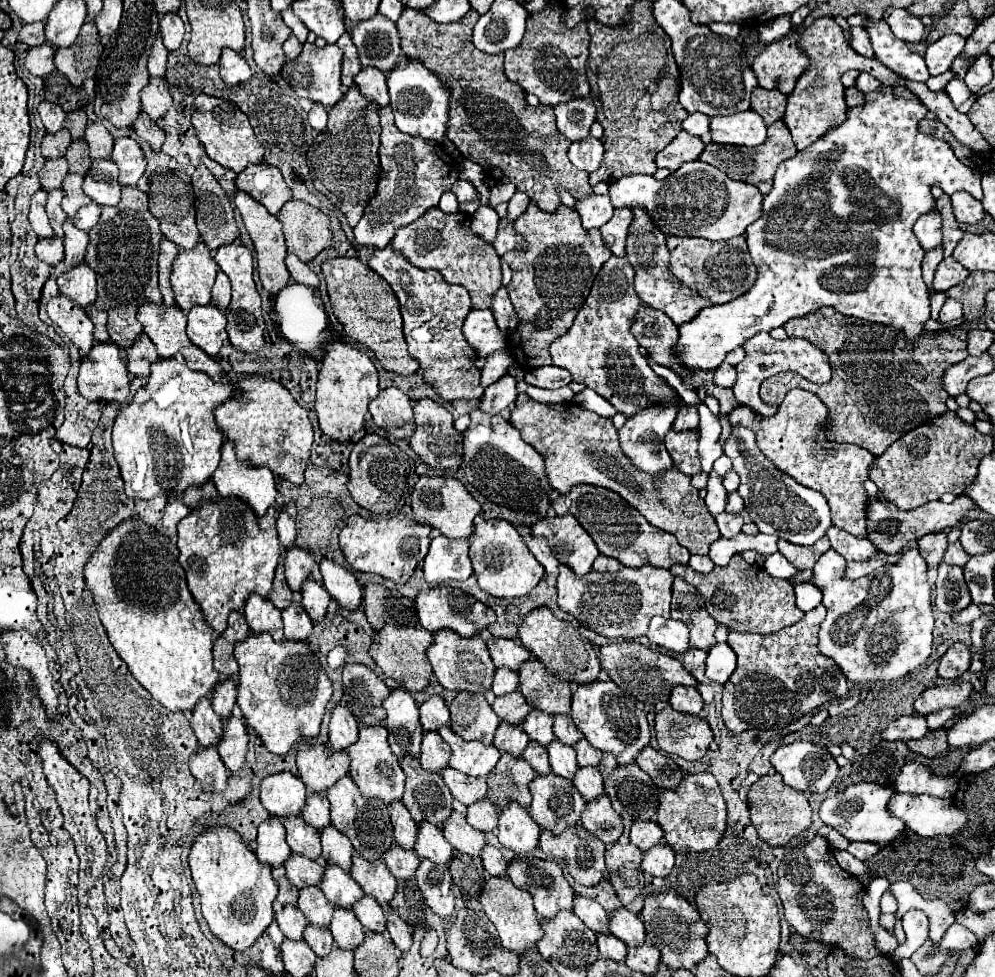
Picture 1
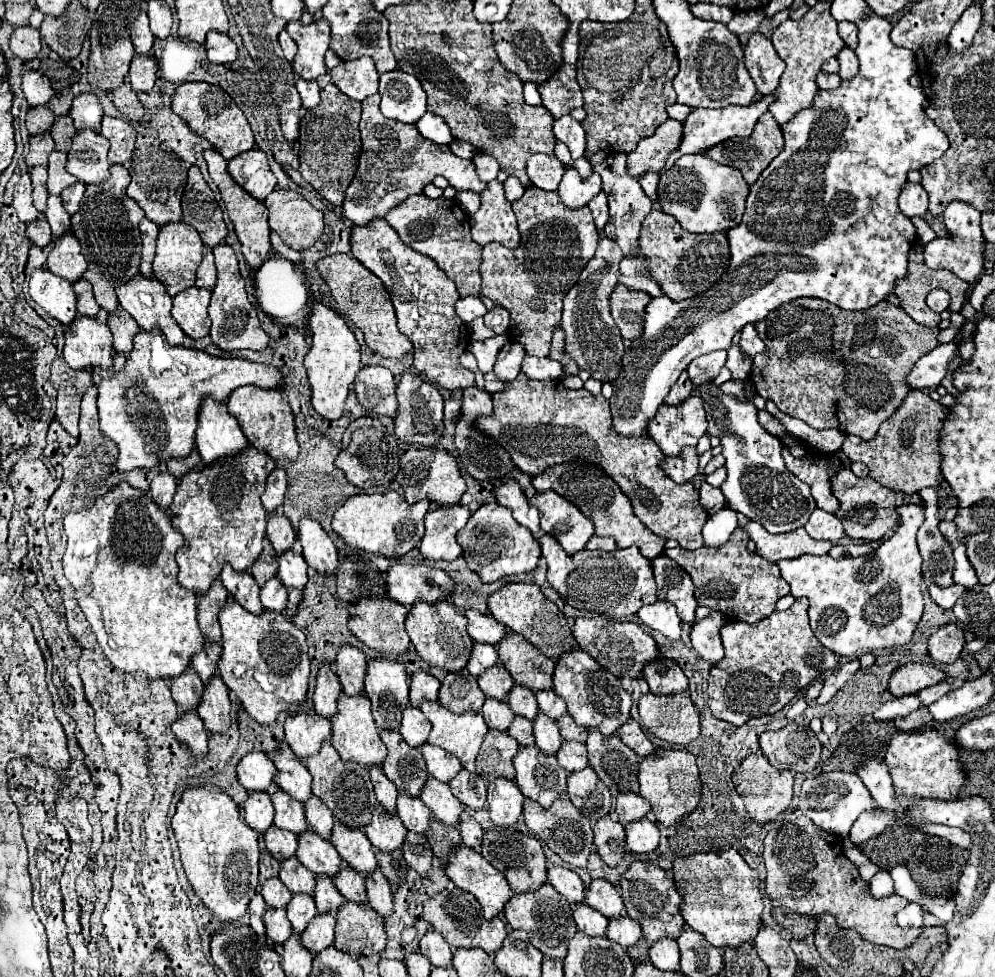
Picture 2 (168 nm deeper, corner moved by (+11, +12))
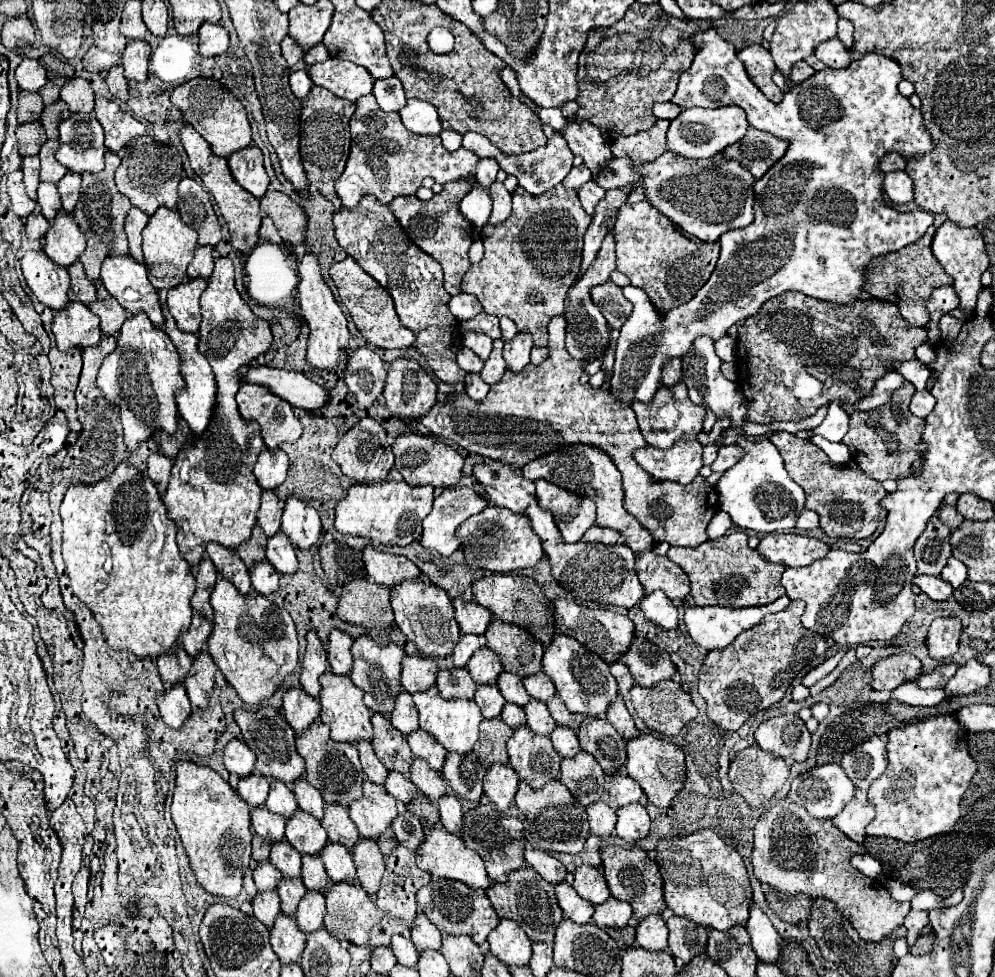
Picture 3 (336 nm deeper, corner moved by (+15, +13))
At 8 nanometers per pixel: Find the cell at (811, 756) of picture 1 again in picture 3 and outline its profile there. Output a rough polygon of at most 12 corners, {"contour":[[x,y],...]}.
{"contour":[[798,714],[770,718],[754,736],[786,762],[806,762],[810,732]]}

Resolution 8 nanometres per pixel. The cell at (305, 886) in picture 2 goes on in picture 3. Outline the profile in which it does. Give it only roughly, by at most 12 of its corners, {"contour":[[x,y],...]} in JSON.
{"contour":[[288,842],[272,846],[270,864],[298,878],[302,856]]}

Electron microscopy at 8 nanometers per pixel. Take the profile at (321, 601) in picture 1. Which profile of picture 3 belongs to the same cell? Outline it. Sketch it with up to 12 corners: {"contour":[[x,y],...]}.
{"contour":[[284,532],[268,538],[266,558],[280,574],[298,568]]}

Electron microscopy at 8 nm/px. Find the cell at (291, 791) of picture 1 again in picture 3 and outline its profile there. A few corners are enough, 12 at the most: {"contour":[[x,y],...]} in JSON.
{"contour":[[242,740],[224,748],[224,766],[240,778],[254,772],[256,756]]}

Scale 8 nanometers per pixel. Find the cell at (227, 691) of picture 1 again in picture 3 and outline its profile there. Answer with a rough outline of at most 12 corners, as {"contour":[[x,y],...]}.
{"contour":[[194,614],[180,636],[188,656],[196,658],[208,646],[212,624]]}

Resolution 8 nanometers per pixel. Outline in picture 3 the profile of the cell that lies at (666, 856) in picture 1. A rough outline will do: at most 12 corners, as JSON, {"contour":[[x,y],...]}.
{"contour":[[642,804],[616,810],[616,834],[636,844],[650,832]]}

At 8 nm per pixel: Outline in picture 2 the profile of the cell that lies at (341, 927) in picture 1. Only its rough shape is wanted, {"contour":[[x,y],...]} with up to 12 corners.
{"contour":[[316,877],[318,913],[336,913],[344,903],[330,877]]}

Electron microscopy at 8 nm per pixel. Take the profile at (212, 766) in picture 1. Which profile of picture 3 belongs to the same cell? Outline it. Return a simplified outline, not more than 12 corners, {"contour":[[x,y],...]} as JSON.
{"contour":[[182,684],[166,688],[158,706],[164,724],[180,728],[192,714]]}

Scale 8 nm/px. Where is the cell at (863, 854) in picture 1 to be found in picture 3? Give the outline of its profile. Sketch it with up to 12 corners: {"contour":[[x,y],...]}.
{"contour":[[954,716],[888,732],[866,836],[952,832],[976,774]]}

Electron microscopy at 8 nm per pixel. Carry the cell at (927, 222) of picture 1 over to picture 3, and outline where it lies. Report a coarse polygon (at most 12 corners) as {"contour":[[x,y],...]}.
{"contour":[[888,172],[884,192],[894,204],[914,200],[906,172]]}

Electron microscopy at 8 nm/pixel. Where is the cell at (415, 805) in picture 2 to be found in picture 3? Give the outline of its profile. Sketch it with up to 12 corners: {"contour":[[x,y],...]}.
{"contour":[[398,772],[386,778],[386,792],[402,806],[416,800],[418,788]]}

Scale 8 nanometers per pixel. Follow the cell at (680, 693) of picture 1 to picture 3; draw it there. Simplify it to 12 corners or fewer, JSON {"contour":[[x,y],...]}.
{"contour":[[640,638],[622,656],[644,688],[670,680],[666,650]]}

